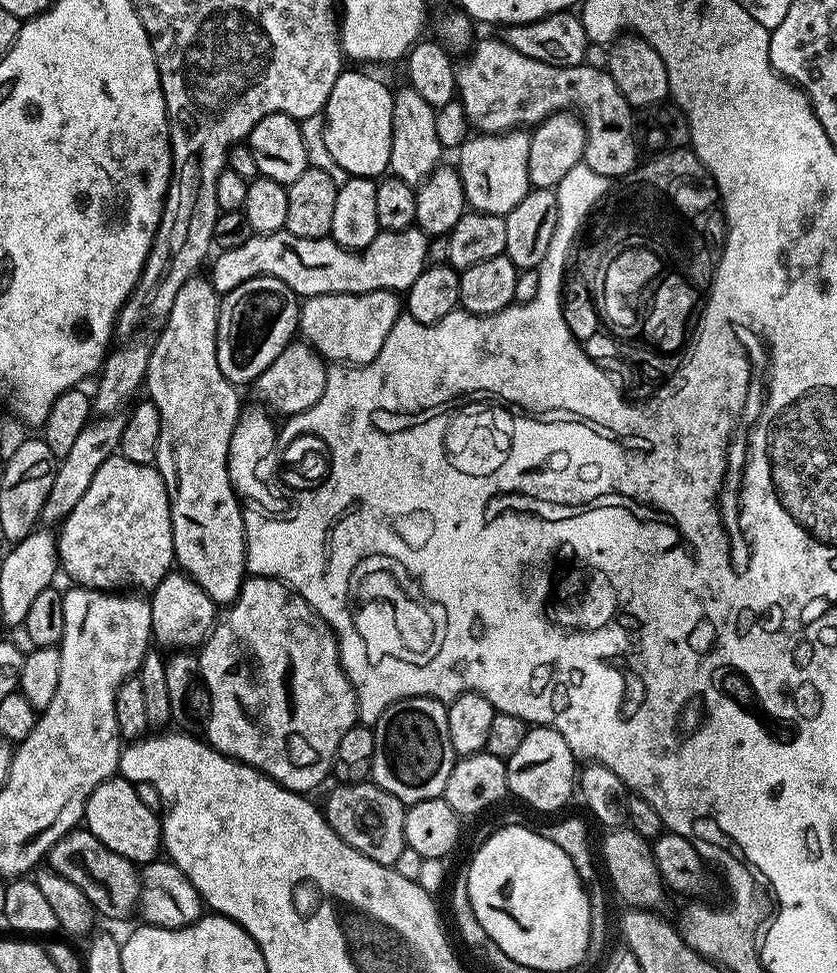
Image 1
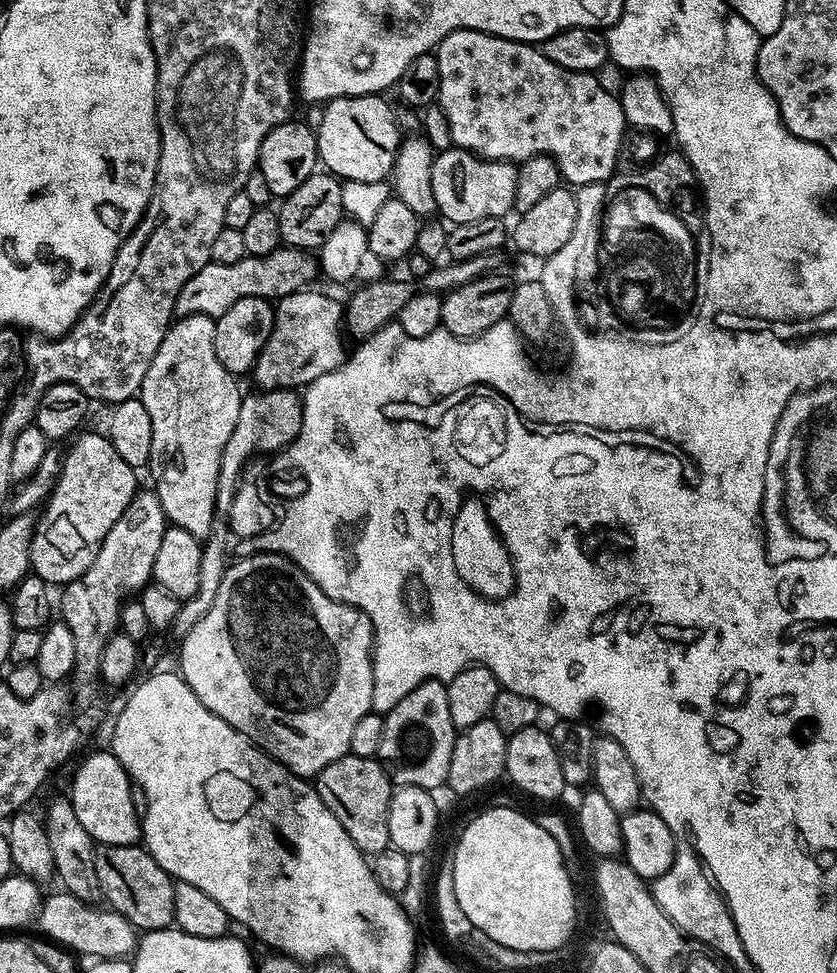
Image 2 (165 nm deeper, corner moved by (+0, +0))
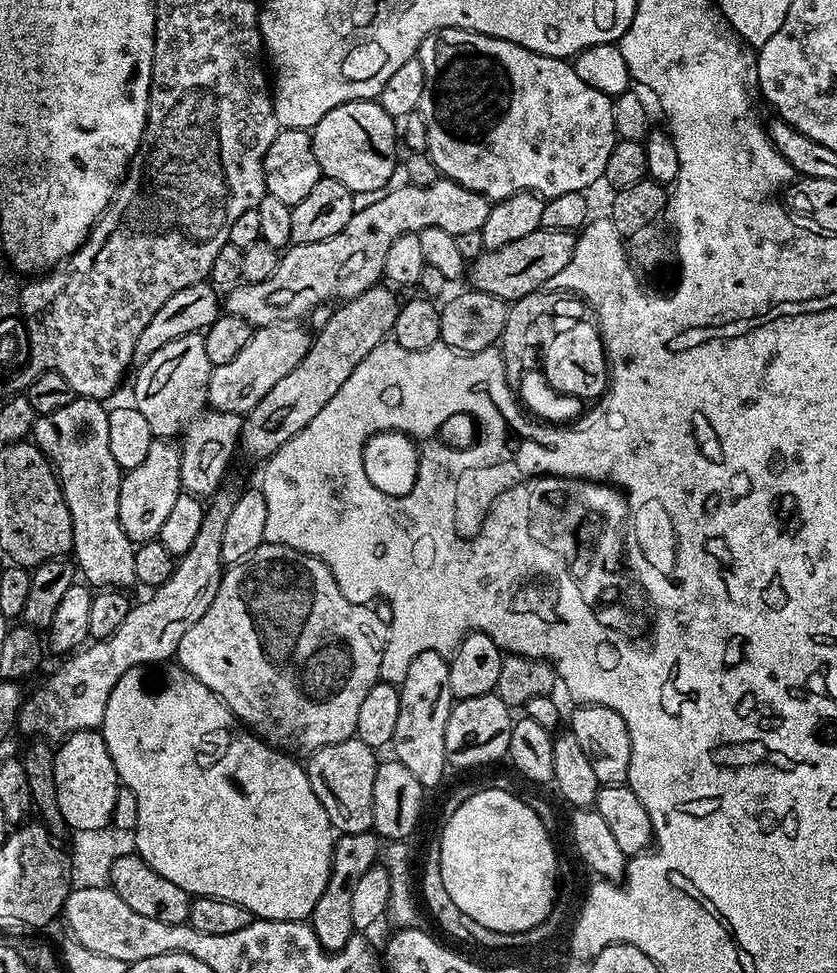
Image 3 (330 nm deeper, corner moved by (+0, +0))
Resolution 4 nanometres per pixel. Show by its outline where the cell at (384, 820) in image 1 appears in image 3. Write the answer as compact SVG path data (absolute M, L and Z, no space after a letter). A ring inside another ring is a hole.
M358 739L343 740L330 746L322 746L306 760L306 771L326 818L340 834L362 834L373 831L374 774L378 763L377 753L366 742Z

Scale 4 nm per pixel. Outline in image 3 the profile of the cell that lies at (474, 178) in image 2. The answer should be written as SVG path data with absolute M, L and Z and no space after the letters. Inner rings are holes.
M437 178L430 186L408 183L402 186L402 190L394 190L389 196L373 202L370 206L357 208L350 222L346 222L346 227L338 230L334 238L326 238L322 242L292 244L281 255L278 270L274 270L274 274L270 274L266 282L240 282L235 287L229 287L226 292L228 297L225 295L222 300L223 311L234 318L242 318L251 324L253 329L303 321L303 316L304 319L311 317L315 308L323 308L329 302L349 300L362 294L362 290L370 290L374 285L381 283L386 266L386 253L390 250L390 242L394 242L394 238L402 238L402 234L411 232L419 234L427 228L446 230L446 234L455 237L478 231L482 222L486 222L486 214L490 214L491 209L492 204L486 197L474 190L466 190L466 186L453 180Z

